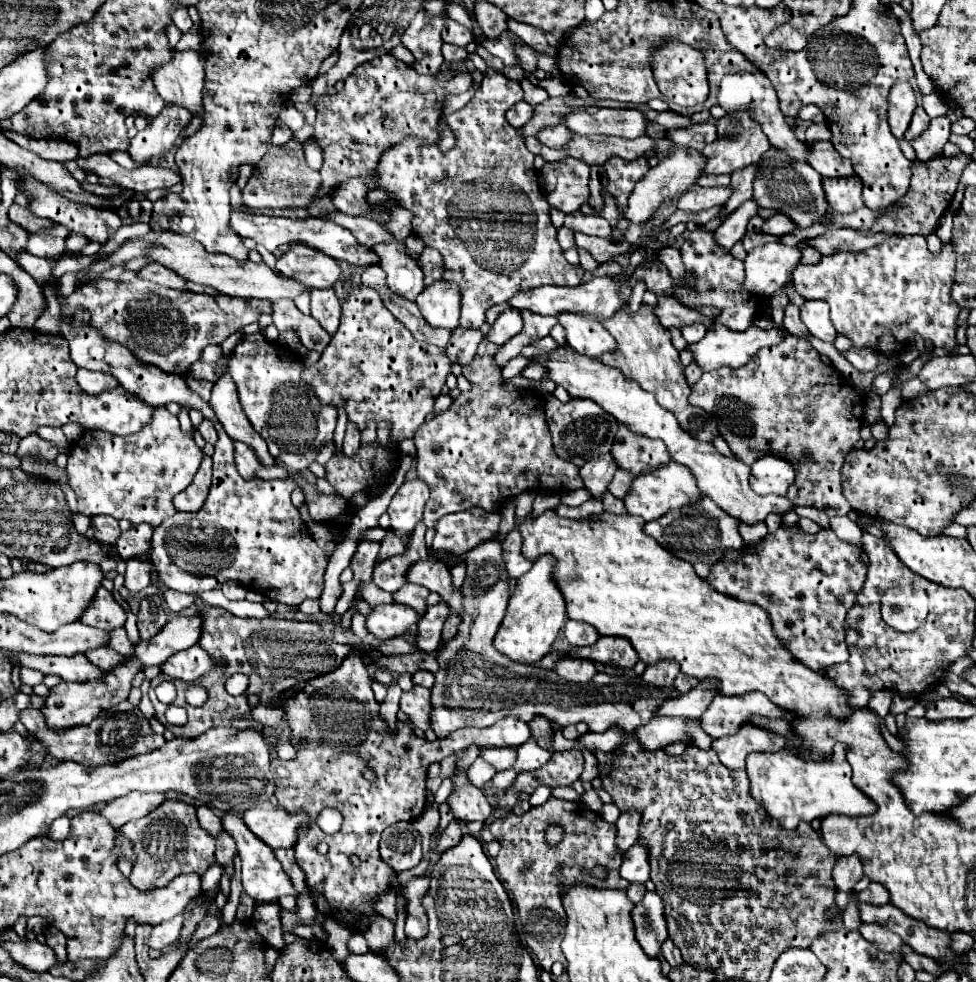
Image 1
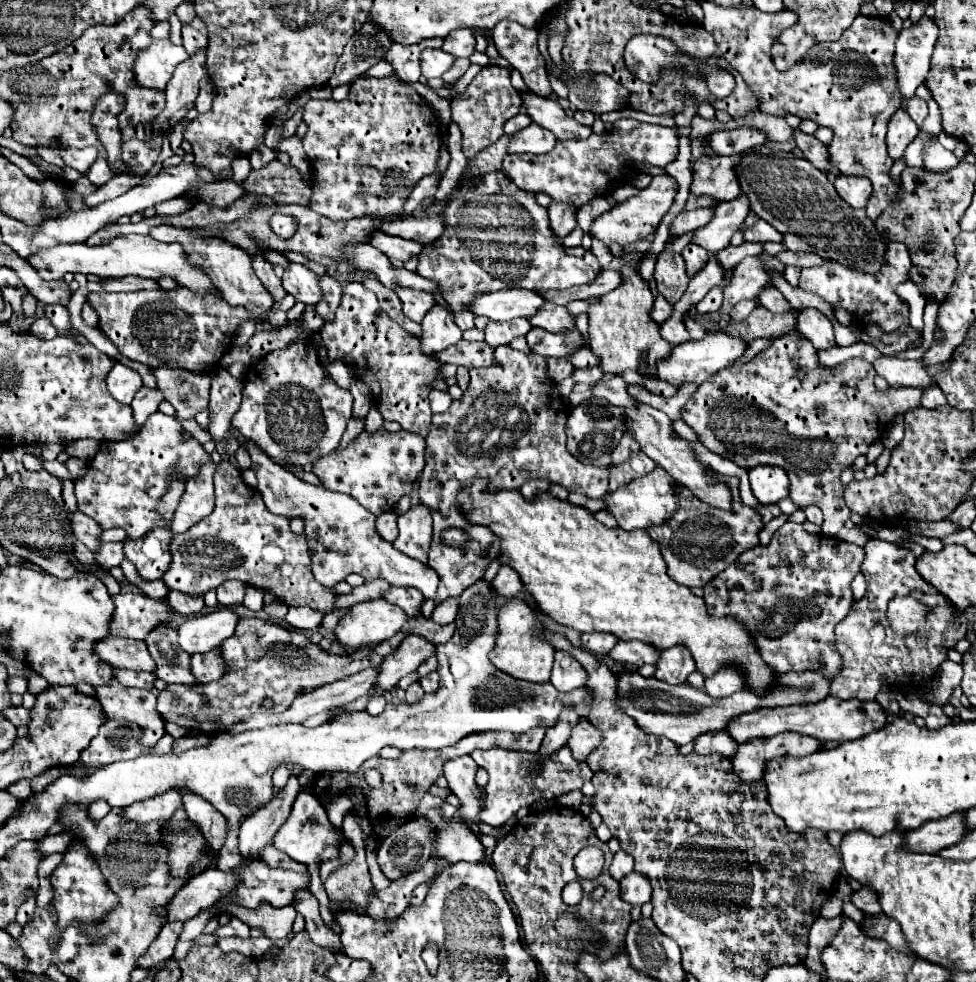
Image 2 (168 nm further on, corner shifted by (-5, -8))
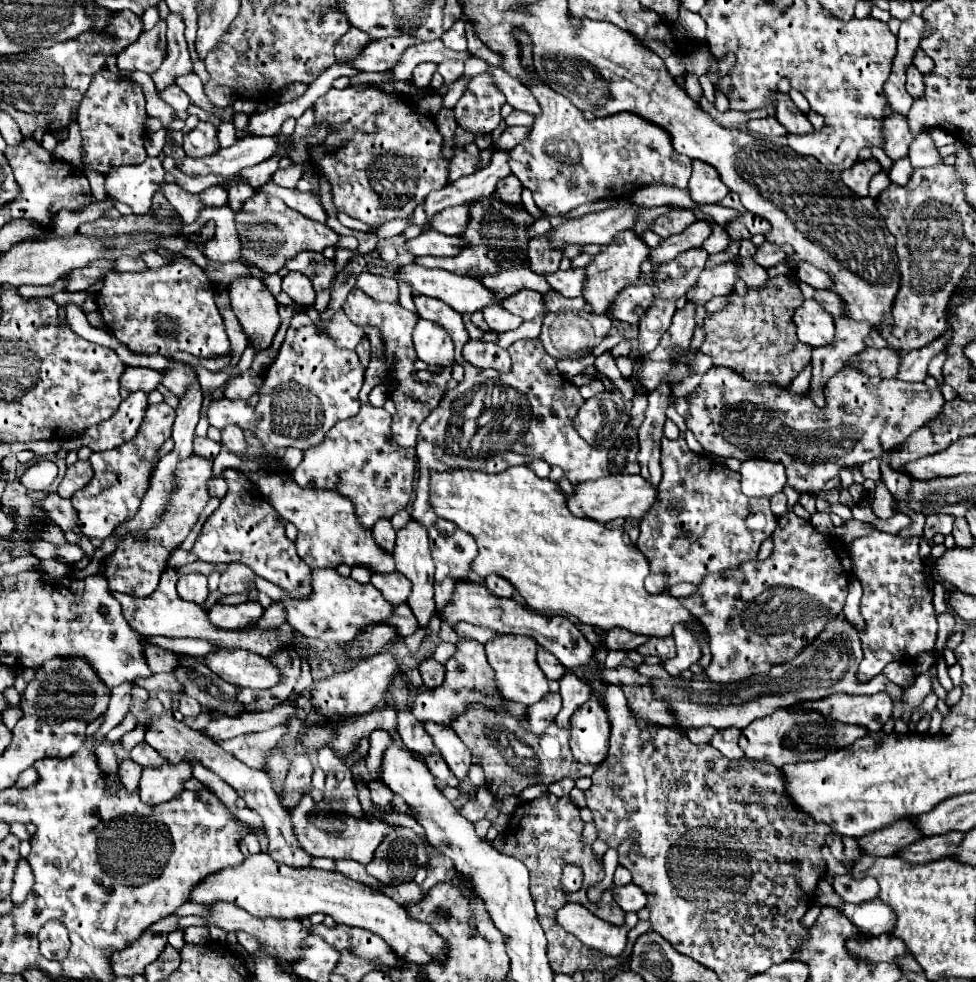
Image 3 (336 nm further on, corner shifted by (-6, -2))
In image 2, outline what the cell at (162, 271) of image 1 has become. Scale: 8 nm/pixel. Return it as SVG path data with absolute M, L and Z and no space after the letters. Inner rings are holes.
M120 277L120 279L104 279L102 281L106 291L140 291L140 289L158 289L158 283L154 279L144 277Z

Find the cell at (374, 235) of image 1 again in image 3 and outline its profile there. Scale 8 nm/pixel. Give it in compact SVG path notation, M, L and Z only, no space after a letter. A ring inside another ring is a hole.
M425 231L415 239L405 241L405 247L413 255L439 255L439 257L453 257L461 249L461 237L441 235L439 231Z

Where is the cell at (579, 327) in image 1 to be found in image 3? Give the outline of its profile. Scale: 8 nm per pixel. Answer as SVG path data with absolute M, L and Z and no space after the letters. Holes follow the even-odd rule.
M519 291L509 297L509 303L505 303L505 309L513 315L523 317L525 321L531 321L535 317L543 317L547 313L545 299L537 291Z

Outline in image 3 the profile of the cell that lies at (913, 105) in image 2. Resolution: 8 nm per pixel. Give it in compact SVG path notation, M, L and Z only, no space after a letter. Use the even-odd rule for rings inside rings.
M909 67L909 71L907 71L907 91L913 99L921 99L925 95L923 75L915 67Z

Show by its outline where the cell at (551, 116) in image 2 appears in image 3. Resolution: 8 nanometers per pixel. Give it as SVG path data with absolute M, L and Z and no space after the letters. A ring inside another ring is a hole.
M489 67L489 73L493 75L493 79L497 79L497 87L501 87L507 103L513 109L521 109L527 111L531 115L541 115L541 107L537 103L537 99L531 95L531 91L517 79L511 77L507 71L503 71L503 67Z

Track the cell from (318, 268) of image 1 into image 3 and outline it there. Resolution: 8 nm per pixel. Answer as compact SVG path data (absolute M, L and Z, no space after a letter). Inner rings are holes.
M289 271L285 277L283 277L283 291L299 305L307 307L315 301L315 289L311 285L311 281L297 273L297 271Z

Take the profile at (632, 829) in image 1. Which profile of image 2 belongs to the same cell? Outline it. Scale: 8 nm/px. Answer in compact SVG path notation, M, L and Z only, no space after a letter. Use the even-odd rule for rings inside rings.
M620 851L620 853L614 855L614 861L612 861L612 865L610 865L610 875L612 875L616 881L620 881L624 875L628 875L628 873L632 871L632 867L634 867L632 857L628 857L624 851Z

